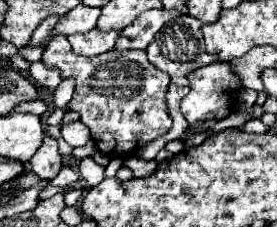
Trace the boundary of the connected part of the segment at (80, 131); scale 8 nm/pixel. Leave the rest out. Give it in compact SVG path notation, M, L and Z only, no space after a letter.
M81 121L63 125L63 127L61 127L61 135L63 135L63 139L65 139L71 147L81 147L81 145L85 145L85 143L91 141L89 129L87 129Z

